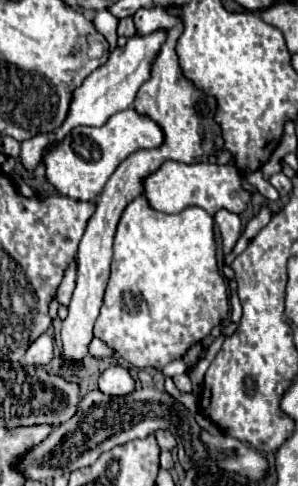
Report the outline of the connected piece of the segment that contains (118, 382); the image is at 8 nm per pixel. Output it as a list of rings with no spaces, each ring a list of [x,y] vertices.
[[[112,365],[100,373],[98,387],[106,395],[128,395],[130,391],[134,391],[134,379],[128,373],[128,369],[120,365]]]

